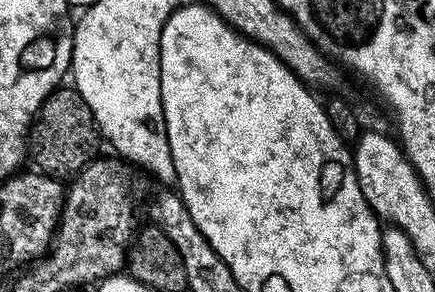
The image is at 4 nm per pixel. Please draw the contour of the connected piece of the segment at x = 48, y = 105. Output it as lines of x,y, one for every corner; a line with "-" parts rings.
57,87
36,111
32,127
28,130
26,152
30,160
36,163
33,165
45,176
72,178
97,155
96,147
102,144
102,137
90,106
86,106
86,102
76,93
75,87
64,87

